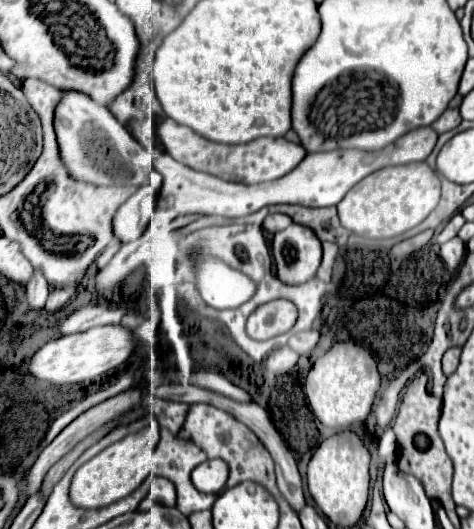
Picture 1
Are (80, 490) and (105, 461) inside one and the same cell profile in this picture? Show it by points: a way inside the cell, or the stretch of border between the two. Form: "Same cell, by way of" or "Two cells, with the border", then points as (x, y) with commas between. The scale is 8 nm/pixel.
Same cell, by way of (84, 470)

